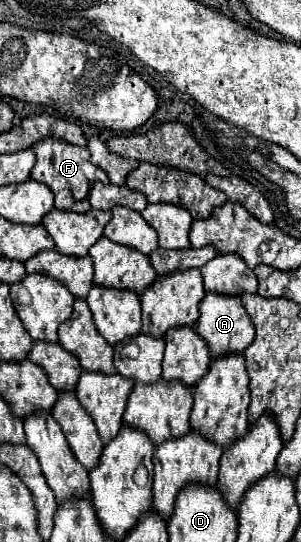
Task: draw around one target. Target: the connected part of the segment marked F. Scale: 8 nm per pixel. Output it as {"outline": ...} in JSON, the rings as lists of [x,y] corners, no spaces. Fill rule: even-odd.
{"outline":[[[44,137],[32,145],[32,151],[36,153],[36,165],[32,169],[32,179],[46,183],[52,189],[52,193],[56,197],[54,205],[58,209],[86,213],[90,209],[90,203],[88,203],[90,185],[94,181],[108,183],[106,171],[100,169],[98,165],[90,163],[90,153],[86,147],[78,147],[78,145],[72,145],[64,139],[56,139],[56,137]]]}

